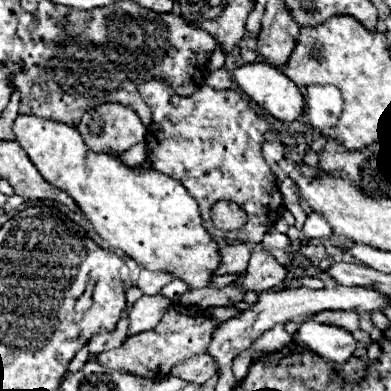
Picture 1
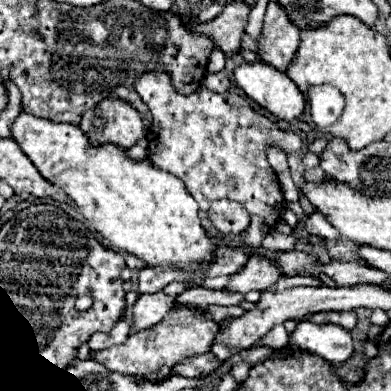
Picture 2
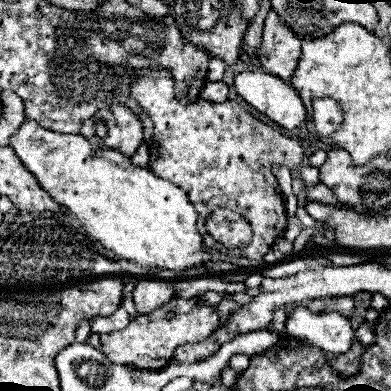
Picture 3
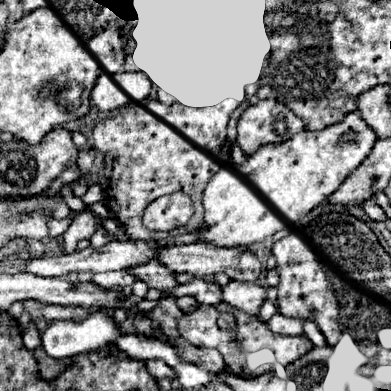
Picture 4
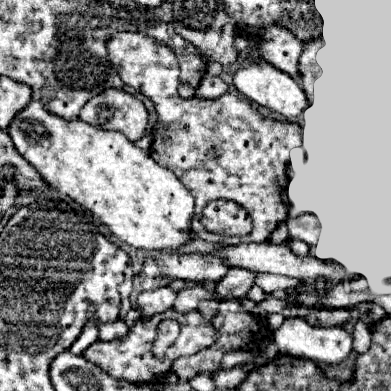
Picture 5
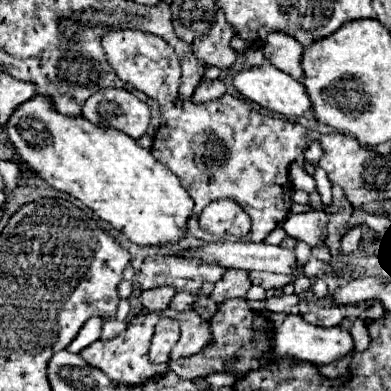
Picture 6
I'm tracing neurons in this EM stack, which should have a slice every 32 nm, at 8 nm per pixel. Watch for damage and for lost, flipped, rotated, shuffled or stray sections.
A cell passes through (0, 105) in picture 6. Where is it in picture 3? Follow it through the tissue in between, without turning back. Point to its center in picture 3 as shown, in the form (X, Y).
(12, 117)

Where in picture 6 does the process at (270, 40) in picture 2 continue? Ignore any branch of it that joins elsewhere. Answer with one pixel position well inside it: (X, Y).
(282, 52)

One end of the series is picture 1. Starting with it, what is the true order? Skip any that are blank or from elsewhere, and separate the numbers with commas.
1, 2, 3, 4, 5, 6

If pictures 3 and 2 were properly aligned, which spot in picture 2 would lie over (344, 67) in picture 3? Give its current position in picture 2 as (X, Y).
(344, 58)

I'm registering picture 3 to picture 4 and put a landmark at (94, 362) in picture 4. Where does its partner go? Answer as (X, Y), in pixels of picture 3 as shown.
(301, 357)

